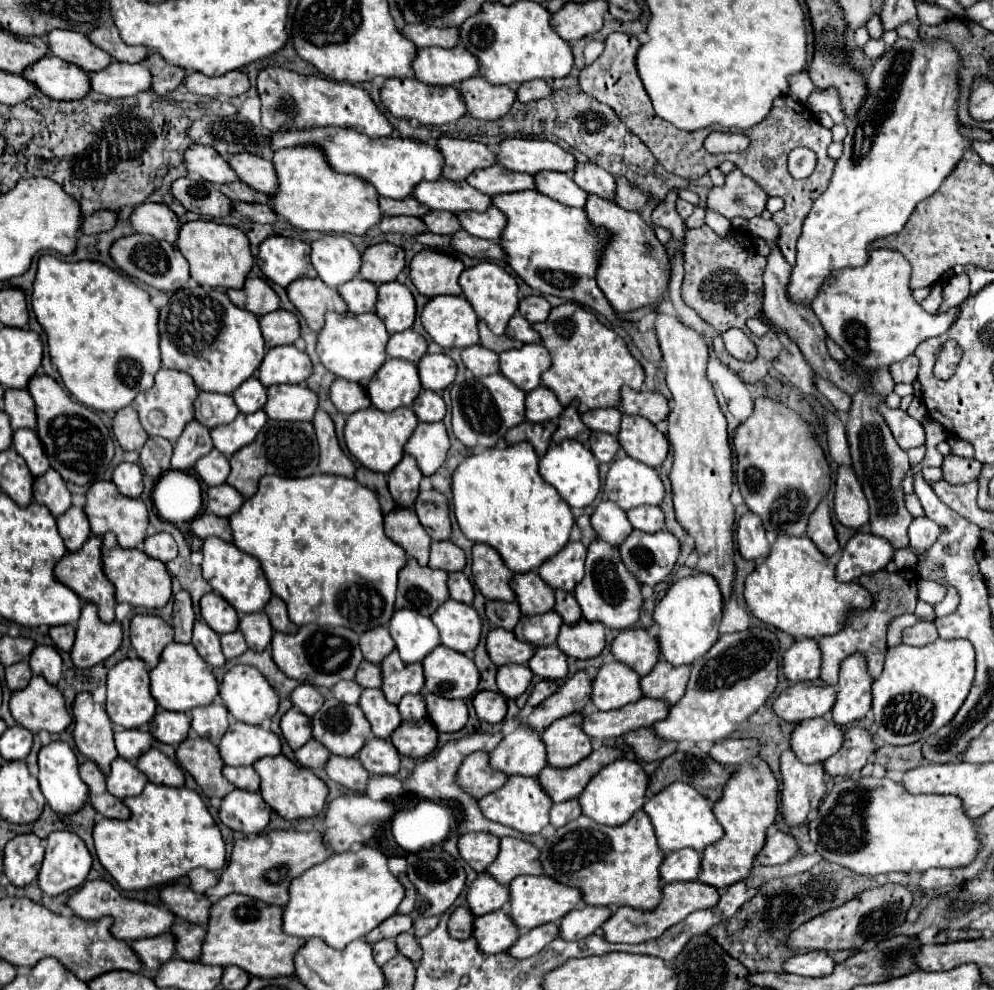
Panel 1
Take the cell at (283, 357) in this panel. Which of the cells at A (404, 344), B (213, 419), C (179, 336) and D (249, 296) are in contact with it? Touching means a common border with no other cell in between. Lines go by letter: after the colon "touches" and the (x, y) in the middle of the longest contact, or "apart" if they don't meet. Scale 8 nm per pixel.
A: apart
B: apart
C: touches (261, 361)
D: apart

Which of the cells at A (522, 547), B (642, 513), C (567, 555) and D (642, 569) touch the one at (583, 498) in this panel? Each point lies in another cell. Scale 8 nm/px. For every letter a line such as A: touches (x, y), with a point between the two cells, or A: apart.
A: touches (552, 485)
B: apart
C: apart
D: apart

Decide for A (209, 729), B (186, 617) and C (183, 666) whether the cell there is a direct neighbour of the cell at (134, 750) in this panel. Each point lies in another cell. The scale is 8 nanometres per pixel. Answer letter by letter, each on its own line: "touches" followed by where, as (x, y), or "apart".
A: apart
B: apart
C: apart

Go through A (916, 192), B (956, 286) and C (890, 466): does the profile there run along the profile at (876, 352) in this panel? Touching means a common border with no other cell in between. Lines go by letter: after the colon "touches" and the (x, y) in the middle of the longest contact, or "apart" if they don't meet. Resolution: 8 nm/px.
A: touches (837, 270)
B: touches (948, 309)
C: touches (878, 369)

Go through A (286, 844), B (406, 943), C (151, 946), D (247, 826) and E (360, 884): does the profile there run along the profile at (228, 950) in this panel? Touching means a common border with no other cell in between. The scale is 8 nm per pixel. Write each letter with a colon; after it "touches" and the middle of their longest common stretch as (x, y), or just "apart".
A: touches (249, 897)
B: apart
C: apart
D: apart
E: touches (284, 931)

